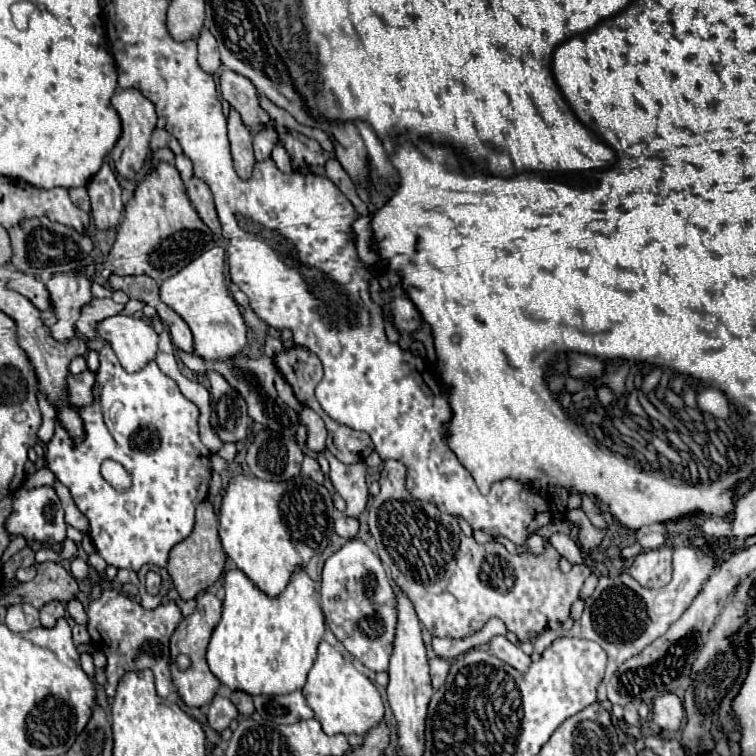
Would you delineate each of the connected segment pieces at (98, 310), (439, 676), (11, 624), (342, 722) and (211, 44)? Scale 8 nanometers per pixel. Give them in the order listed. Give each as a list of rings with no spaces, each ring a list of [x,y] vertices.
[[[93,299],[87,307],[83,307],[81,317],[77,319],[77,331],[83,333],[87,339],[97,339],[97,323],[101,319],[119,315],[123,311],[123,305],[115,303],[113,299]]]
[[[433,657],[429,661],[431,667],[431,681],[433,681],[433,689],[439,689],[445,683],[445,677],[449,673],[449,661],[441,659],[441,657]]]
[[[27,603],[11,605],[11,607],[7,607],[5,625],[15,633],[25,633],[29,629],[35,629],[41,625],[39,623],[39,611]]]
[[[321,641],[317,647],[317,659],[307,675],[301,693],[327,735],[335,733],[365,735],[371,727],[379,725],[383,719],[385,707],[375,685],[325,641]]]
[[[203,27],[203,31],[199,33],[197,45],[199,45],[199,65],[207,73],[215,73],[217,67],[221,65],[221,61],[219,61],[219,51],[217,51],[215,37],[211,35],[211,31],[207,27]]]

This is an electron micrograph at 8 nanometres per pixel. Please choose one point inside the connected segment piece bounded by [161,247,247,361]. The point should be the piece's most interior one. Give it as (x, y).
(199, 293)

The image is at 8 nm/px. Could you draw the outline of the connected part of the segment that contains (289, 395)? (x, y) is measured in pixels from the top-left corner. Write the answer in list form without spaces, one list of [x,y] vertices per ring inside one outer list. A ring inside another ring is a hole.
[[[277,373],[277,377],[275,377],[275,387],[277,387],[277,393],[279,393],[279,397],[289,405],[289,407],[295,407],[295,411],[299,411],[301,413],[301,409],[303,409],[303,405],[295,399],[295,395],[293,395],[293,389],[287,385],[287,381]]]

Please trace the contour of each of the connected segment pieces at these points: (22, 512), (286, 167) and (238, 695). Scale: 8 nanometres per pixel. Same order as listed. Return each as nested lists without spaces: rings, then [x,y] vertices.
[[[37,487],[29,491],[17,491],[13,495],[13,515],[11,519],[7,519],[7,531],[13,537],[23,535],[29,545],[33,545],[35,541],[41,541],[43,545],[53,545],[65,541],[65,527],[67,525],[63,519],[63,507],[53,487]]]
[[[277,145],[277,147],[273,149],[271,157],[273,157],[273,161],[277,163],[277,167],[279,167],[281,171],[287,171],[287,173],[293,171],[293,167],[291,167],[291,155],[289,155],[287,149],[283,149],[281,145]]]
[[[233,691],[233,693],[231,693],[231,701],[235,703],[235,707],[239,709],[239,713],[241,713],[243,717],[249,717],[249,715],[255,711],[251,695],[245,693],[245,691]]]

